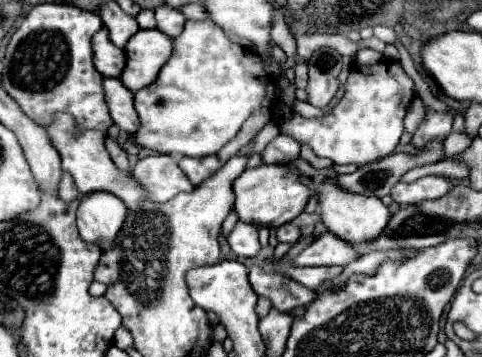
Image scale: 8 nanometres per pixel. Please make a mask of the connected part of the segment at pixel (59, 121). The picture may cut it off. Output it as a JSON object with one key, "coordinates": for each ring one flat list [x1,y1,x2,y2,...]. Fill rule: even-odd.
{"coordinates":[[55,112,53,114,53,122,47,124,47,134,51,138,53,148,59,152,61,156,61,168,63,172,71,174,77,190,81,194,89,194,89,192,97,192,97,190,105,190,115,194,117,198,121,198,131,210,137,210,137,206,145,200,145,192,141,190,141,186,137,186,137,182,133,182,131,174,125,174,121,170,117,170,109,158,109,152,105,150,105,132,99,130,77,130,77,122,73,116,65,114,65,112]]}

